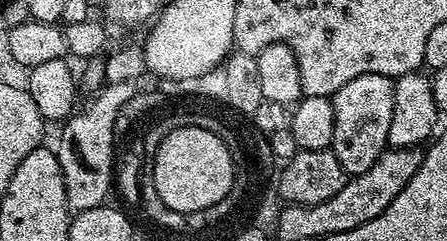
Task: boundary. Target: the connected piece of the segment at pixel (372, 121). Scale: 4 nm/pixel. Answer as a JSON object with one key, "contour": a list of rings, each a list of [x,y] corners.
{"contour":[[[361,74],[361,78],[353,78],[353,82],[345,82],[341,90],[330,97],[333,106],[333,142],[329,149],[341,162],[344,173],[348,177],[360,176],[377,162],[379,155],[387,151],[389,145],[389,122],[393,122],[393,98],[395,97],[395,80],[385,74]]]}

